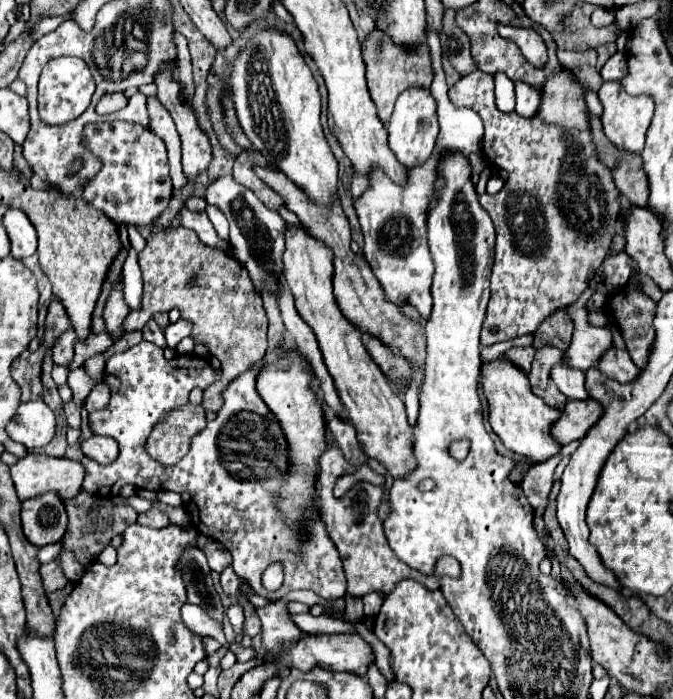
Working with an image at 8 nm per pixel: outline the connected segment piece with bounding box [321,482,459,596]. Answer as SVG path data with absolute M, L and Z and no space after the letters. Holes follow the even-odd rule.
M359 482L349 490L349 494L345 494L345 498L333 498L331 494L331 500L325 498L325 504L321 504L321 514L323 512L327 512L329 516L333 514L333 522L327 522L325 516L321 518L325 522L331 542L341 554L345 576L347 576L347 592L353 596L365 596L369 592L389 594L401 580L407 580L407 578L413 578L415 582L423 584L427 590L437 590L441 574L459 576L459 564L453 558L447 558L447 566L445 562L441 562L433 576L425 576L417 570L411 570L405 562L401 562L395 556L395 552L391 550L383 534L383 522L377 516L377 506L381 502L381 496L383 496L383 488L371 486L369 482ZM327 524L333 524L333 526L327 526Z

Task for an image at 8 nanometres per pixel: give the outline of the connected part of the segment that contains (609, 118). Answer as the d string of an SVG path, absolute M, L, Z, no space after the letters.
M603 82L603 86L599 88L599 100L603 104L603 130L605 136L619 148L619 150L627 150L627 152L641 152L643 144L645 144L645 132L651 124L653 118L653 98L649 94L639 94L639 96L631 96L625 92L625 88L621 86L621 82Z

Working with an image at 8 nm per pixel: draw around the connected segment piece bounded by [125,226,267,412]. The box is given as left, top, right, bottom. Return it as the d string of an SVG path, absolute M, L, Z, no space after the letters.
M183 226L151 232L143 252L139 252L139 266L145 284L143 308L131 310L125 320L125 330L143 328L153 314L179 308L181 318L193 324L191 338L195 344L207 346L209 354L217 356L223 364L221 380L205 388L203 394L203 408L207 412L219 412L223 406L223 390L229 382L259 364L267 350L267 316L245 266L233 256L205 246L193 230Z

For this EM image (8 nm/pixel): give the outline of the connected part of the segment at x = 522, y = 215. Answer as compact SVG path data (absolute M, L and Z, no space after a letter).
M563 68L559 74L545 80L541 88L541 104L533 118L523 118L517 112L499 112L495 106L493 76L481 70L461 76L461 80L449 88L449 100L455 106L471 108L481 116L485 124L483 152L491 166L503 168L509 174L505 186L495 196L479 196L481 206L491 216L497 232L491 300L481 330L481 344L489 346L497 340L513 340L535 332L549 314L569 306L585 292L589 278L593 278L593 270L601 266L611 246L621 210L621 192L615 188L611 170L597 156L589 132L589 114L585 112L585 92L569 68Z

